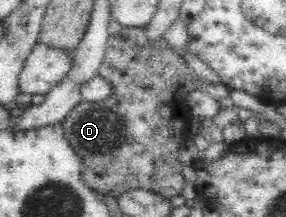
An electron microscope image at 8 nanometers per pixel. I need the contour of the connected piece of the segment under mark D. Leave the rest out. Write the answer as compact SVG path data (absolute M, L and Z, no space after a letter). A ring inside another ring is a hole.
M123 27L120 34L116 36L110 36L107 42L107 48L104 50L102 58L102 66L99 67L98 76L103 78L103 81L111 83L111 94L103 101L89 102L81 101L77 106L71 109L71 112L67 114L63 120L58 123L64 132L67 142L71 145L74 153L82 159L81 178L93 191L97 191L101 194L110 194L115 198L121 193L124 193L129 189L145 189L160 194L163 198L173 198L173 196L182 196L190 194L190 187L185 182L185 178L182 175L182 164L179 161L179 151L188 140L189 128L191 123L191 115L188 108L188 97L191 92L197 90L202 91L200 82L196 82L195 77L191 74L191 70L185 64L183 58L179 57L179 53L175 53L173 47L169 45L167 39L164 37L158 41L151 42L148 38L148 28L137 27Z

